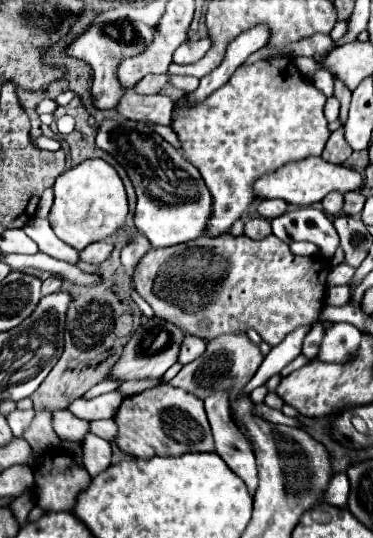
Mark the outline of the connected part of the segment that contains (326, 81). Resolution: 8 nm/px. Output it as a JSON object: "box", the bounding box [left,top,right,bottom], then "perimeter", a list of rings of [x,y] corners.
{"box":[308,69,334,97],"perimeter":[[[318,69],[316,73],[312,73],[308,77],[308,81],[312,81],[312,85],[316,89],[320,89],[326,97],[332,97],[332,91],[334,91],[334,79],[332,75],[326,71],[326,69]]]}

